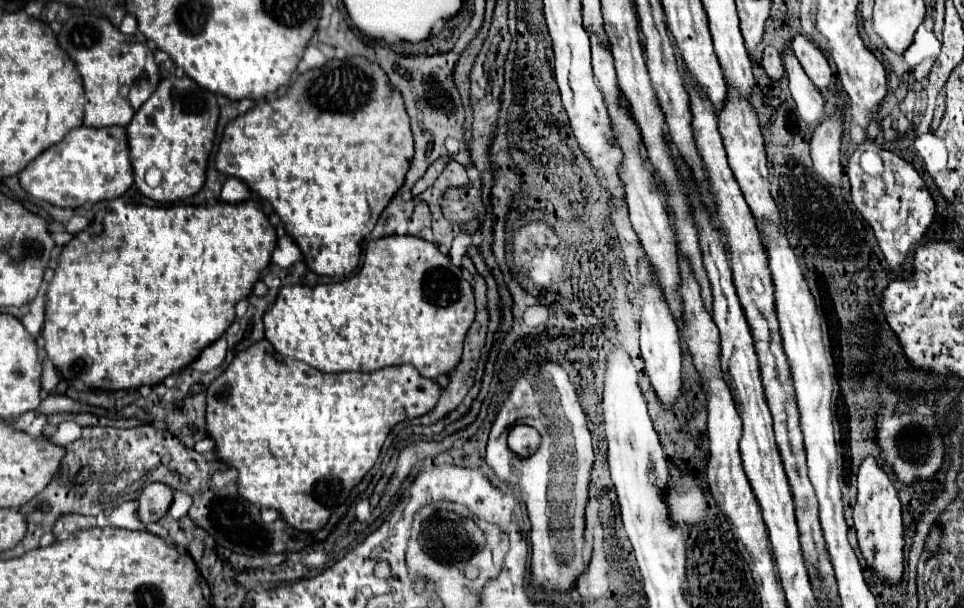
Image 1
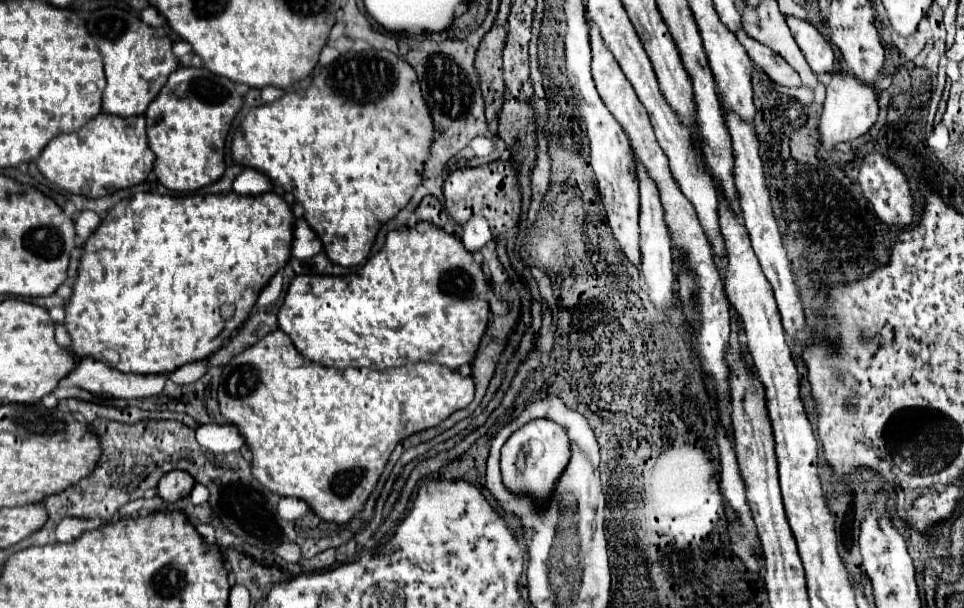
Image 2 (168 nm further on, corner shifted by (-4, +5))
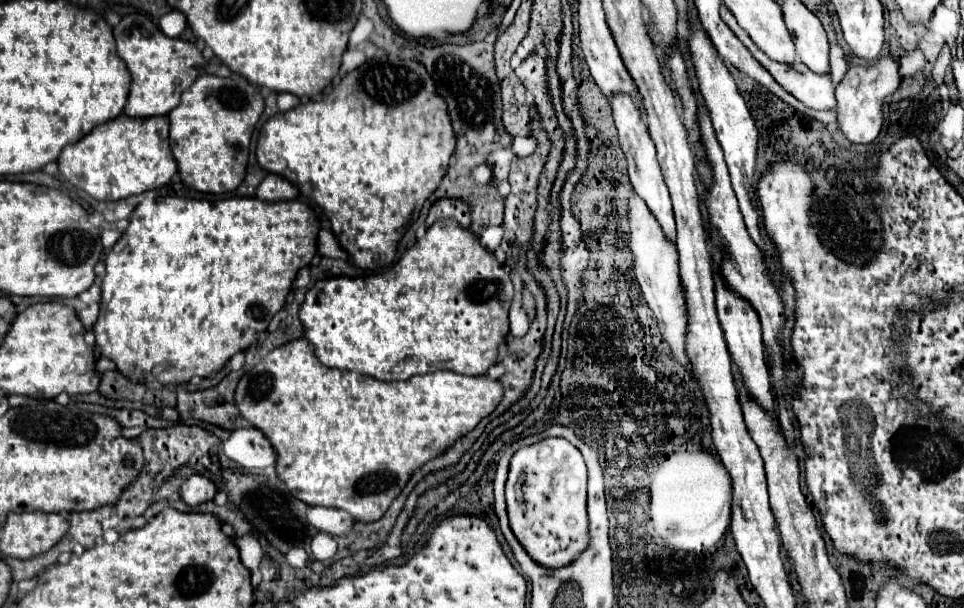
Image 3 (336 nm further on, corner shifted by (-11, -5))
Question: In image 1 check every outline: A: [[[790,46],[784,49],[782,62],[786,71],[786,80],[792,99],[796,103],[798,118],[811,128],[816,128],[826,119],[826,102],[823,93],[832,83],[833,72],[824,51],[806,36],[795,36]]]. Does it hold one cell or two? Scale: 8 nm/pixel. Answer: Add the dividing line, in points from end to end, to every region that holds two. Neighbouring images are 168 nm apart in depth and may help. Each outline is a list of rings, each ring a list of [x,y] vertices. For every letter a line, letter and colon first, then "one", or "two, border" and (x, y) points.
A: two, border (788, 47), (792, 50), (806, 76), (822, 93)

